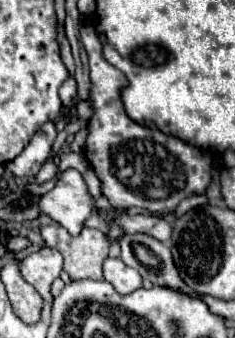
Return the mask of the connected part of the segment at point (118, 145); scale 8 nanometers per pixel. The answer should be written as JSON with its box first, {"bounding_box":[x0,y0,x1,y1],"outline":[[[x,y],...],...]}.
{"bounding_box":[80,21,216,215],"outline":[[[84,21],[80,25],[80,37],[90,59],[90,95],[94,109],[88,123],[84,155],[100,177],[102,193],[108,197],[110,205],[120,209],[140,207],[150,213],[168,215],[182,199],[204,194],[212,181],[212,169],[216,165],[214,155],[192,147],[178,137],[164,135],[158,129],[148,129],[132,121],[122,105],[122,89],[128,81],[104,59],[96,27],[90,21]]]}

